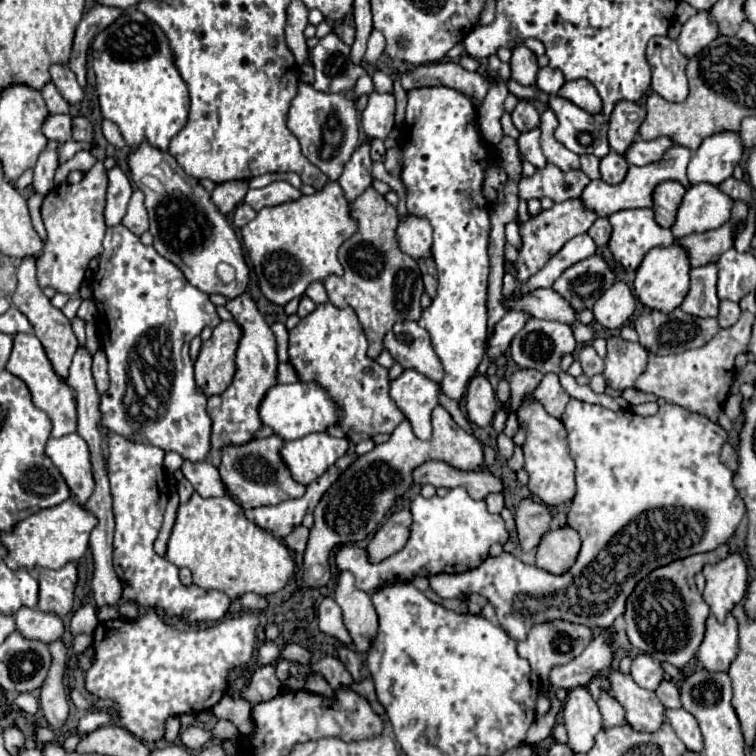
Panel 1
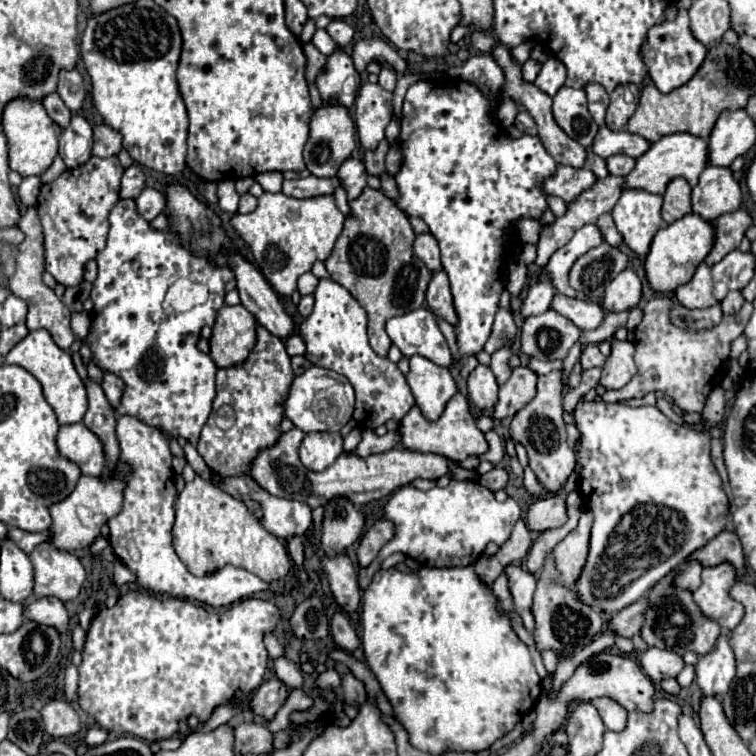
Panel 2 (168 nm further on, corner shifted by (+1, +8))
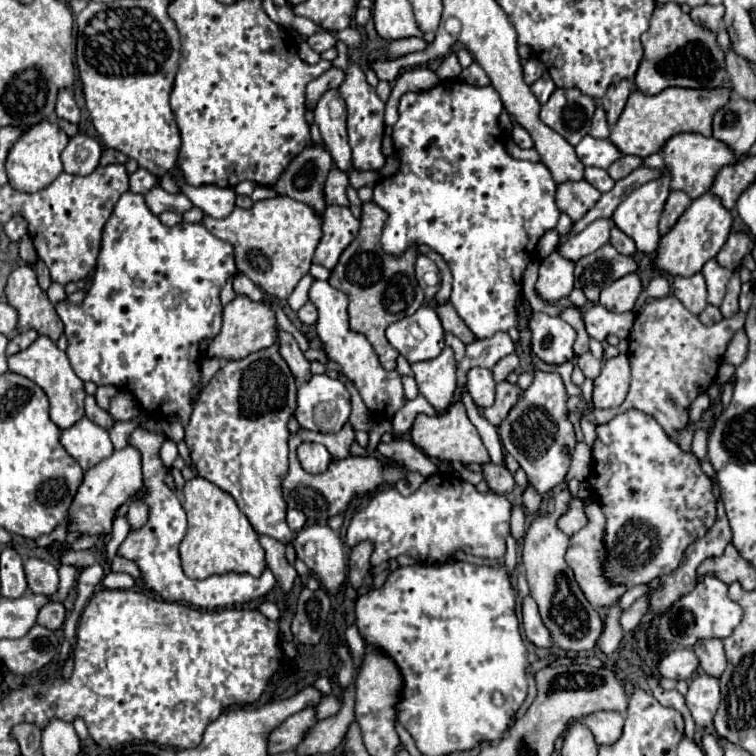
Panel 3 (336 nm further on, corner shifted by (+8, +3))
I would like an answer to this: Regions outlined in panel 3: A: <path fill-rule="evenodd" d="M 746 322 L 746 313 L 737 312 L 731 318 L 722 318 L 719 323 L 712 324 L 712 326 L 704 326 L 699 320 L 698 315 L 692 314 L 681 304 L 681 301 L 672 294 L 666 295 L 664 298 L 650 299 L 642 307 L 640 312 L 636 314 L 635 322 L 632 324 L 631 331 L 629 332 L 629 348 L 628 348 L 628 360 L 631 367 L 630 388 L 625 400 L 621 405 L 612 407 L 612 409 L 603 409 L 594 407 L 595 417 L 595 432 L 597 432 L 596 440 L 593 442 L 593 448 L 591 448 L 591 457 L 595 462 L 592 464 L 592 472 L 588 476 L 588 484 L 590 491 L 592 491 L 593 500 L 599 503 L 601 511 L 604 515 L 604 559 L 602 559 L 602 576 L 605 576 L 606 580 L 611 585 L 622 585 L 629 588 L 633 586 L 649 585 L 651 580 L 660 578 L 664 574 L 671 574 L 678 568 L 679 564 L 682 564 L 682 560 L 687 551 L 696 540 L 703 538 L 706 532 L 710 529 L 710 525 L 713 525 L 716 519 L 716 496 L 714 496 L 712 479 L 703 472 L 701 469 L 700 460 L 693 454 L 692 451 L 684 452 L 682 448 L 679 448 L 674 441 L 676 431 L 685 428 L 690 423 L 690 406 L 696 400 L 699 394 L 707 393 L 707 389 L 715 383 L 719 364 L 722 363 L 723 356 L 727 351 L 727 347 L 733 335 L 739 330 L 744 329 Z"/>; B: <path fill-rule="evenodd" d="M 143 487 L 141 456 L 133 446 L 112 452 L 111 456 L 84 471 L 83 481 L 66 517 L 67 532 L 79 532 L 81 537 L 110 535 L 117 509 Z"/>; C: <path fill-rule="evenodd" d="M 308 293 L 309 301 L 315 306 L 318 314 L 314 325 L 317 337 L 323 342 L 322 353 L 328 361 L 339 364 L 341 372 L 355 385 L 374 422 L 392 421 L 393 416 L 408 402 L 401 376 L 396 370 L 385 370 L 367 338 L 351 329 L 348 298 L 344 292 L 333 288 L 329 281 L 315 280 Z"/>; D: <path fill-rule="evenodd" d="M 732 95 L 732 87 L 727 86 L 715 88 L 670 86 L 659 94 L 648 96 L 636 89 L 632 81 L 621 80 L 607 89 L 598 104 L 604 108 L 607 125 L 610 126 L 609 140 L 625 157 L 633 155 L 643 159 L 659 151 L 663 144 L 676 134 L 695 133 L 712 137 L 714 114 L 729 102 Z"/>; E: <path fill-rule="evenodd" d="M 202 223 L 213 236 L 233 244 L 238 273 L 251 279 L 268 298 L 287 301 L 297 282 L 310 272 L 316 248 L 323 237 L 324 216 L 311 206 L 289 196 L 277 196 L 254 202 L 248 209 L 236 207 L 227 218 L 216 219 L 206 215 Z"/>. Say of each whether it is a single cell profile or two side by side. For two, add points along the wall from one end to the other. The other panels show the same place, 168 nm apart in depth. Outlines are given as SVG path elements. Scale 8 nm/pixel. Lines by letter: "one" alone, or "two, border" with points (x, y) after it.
A: two, border (596, 424), (607, 421), (621, 411), (636, 408), (649, 413), (673, 439)
B: one
C: one
D: two, border (634, 87), (628, 95), (620, 115), (610, 127)
E: one

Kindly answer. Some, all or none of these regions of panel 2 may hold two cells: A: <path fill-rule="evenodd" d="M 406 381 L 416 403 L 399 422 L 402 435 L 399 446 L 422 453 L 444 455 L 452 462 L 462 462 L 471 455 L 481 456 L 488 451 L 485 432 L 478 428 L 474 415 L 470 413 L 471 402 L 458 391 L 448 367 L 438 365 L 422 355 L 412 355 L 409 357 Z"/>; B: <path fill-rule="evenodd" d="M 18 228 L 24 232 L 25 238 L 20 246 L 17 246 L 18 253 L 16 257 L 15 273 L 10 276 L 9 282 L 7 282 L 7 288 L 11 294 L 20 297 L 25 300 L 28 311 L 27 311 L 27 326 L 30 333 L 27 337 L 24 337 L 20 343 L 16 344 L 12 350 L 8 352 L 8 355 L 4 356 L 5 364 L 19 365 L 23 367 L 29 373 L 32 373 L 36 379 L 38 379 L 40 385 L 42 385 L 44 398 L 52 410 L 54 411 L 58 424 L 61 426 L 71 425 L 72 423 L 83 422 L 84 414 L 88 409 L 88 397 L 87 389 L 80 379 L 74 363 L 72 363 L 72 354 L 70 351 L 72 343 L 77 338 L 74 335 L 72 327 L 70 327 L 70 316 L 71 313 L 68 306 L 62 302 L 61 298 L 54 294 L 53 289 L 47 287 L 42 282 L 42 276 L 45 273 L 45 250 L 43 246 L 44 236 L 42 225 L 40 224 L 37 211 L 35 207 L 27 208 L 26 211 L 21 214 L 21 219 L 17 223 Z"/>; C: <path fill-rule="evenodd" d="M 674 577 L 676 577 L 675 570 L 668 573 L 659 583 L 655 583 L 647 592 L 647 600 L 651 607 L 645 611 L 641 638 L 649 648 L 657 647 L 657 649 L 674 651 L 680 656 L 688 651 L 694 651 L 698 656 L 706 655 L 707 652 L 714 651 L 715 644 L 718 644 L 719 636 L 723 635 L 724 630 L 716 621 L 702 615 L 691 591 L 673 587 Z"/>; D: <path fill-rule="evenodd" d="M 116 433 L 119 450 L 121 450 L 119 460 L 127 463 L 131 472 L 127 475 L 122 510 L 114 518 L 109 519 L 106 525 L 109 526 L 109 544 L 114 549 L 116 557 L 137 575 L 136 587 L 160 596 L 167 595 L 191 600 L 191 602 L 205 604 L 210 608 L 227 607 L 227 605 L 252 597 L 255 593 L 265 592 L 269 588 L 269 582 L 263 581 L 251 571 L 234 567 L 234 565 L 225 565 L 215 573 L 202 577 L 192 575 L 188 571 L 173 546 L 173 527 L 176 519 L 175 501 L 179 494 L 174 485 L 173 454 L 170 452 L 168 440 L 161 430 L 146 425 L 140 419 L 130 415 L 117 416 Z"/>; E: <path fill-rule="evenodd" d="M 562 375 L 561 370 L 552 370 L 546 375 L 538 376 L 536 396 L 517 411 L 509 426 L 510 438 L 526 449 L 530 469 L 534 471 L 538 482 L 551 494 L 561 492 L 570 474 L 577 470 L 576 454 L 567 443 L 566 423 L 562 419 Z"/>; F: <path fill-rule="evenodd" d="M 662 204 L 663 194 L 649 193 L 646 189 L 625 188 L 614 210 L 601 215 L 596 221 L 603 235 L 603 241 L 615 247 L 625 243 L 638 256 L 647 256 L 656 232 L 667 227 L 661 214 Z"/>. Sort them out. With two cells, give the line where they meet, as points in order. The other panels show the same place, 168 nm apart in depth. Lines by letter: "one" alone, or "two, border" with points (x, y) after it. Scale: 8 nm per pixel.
A: two, border (457, 390), (447, 401), (441, 415), (436, 420), (430, 420), (415, 406)
B: two, border (30, 331), (32, 329), (44, 328), (61, 348), (69, 350)
C: one
D: one
E: one
F: two, border (611, 213), (615, 226), (624, 242)

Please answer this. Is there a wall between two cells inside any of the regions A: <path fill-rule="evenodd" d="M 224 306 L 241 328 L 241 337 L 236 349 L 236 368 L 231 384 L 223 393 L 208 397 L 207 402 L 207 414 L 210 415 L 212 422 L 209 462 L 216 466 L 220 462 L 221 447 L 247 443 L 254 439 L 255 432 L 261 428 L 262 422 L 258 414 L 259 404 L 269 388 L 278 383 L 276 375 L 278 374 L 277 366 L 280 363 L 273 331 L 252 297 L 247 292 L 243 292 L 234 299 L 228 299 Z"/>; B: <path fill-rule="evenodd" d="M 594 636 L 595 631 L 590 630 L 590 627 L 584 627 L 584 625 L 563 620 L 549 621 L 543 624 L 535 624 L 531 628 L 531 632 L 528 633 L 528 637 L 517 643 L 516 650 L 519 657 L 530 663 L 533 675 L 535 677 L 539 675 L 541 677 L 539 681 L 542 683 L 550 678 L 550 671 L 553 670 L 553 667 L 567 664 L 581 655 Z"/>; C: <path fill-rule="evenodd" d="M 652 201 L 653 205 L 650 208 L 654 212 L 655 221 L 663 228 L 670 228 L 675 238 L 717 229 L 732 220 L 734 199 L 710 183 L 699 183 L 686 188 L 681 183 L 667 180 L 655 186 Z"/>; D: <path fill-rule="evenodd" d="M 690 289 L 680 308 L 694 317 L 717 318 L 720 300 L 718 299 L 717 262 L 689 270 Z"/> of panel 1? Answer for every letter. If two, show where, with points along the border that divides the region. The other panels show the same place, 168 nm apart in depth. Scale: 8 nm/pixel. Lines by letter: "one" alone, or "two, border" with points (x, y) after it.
A: one
B: one
C: two, border (686, 188), (676, 208), (674, 220), (670, 228)
D: one

